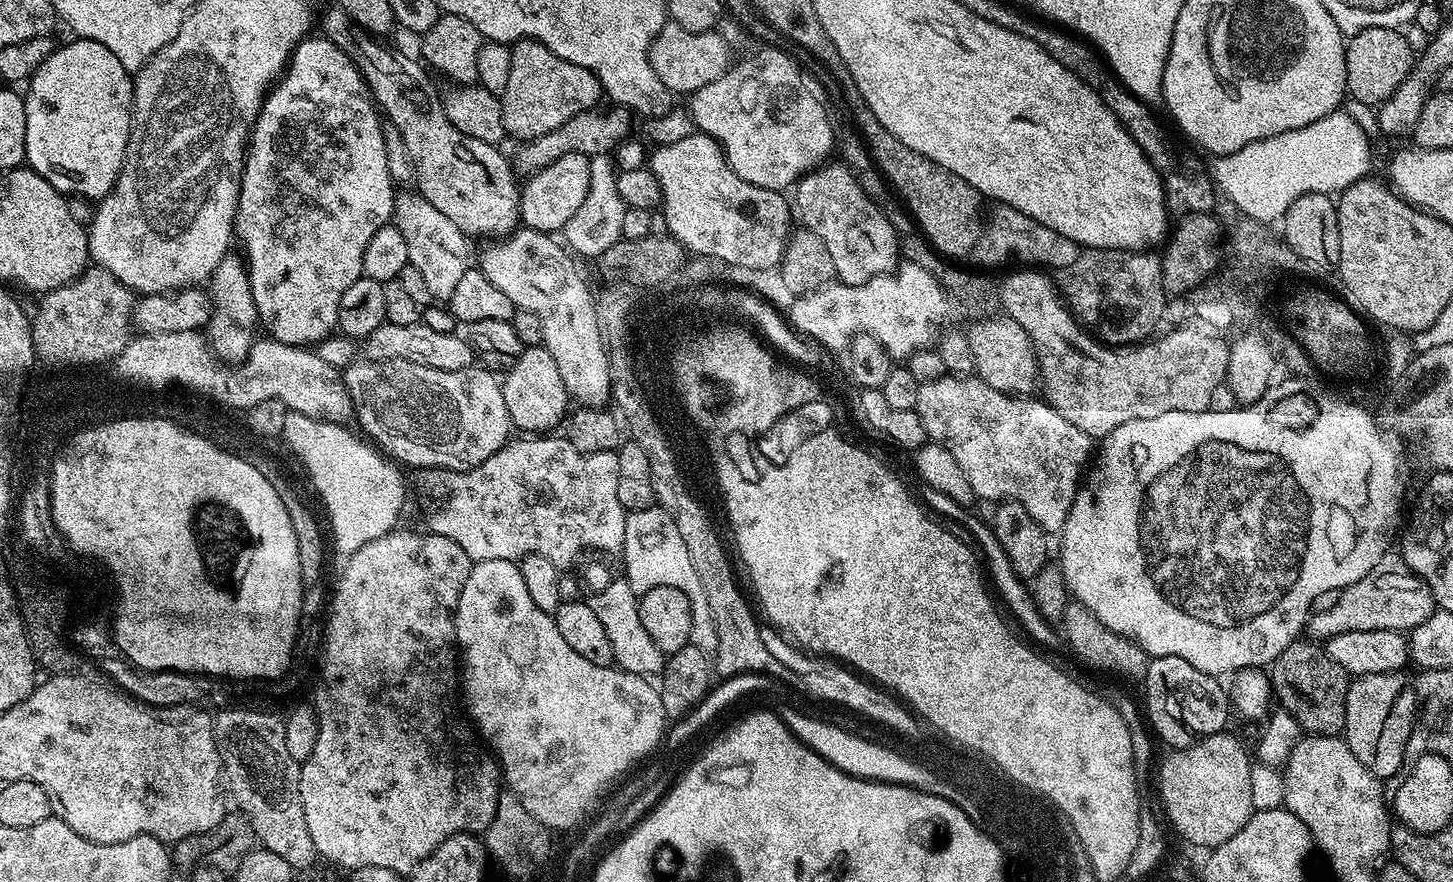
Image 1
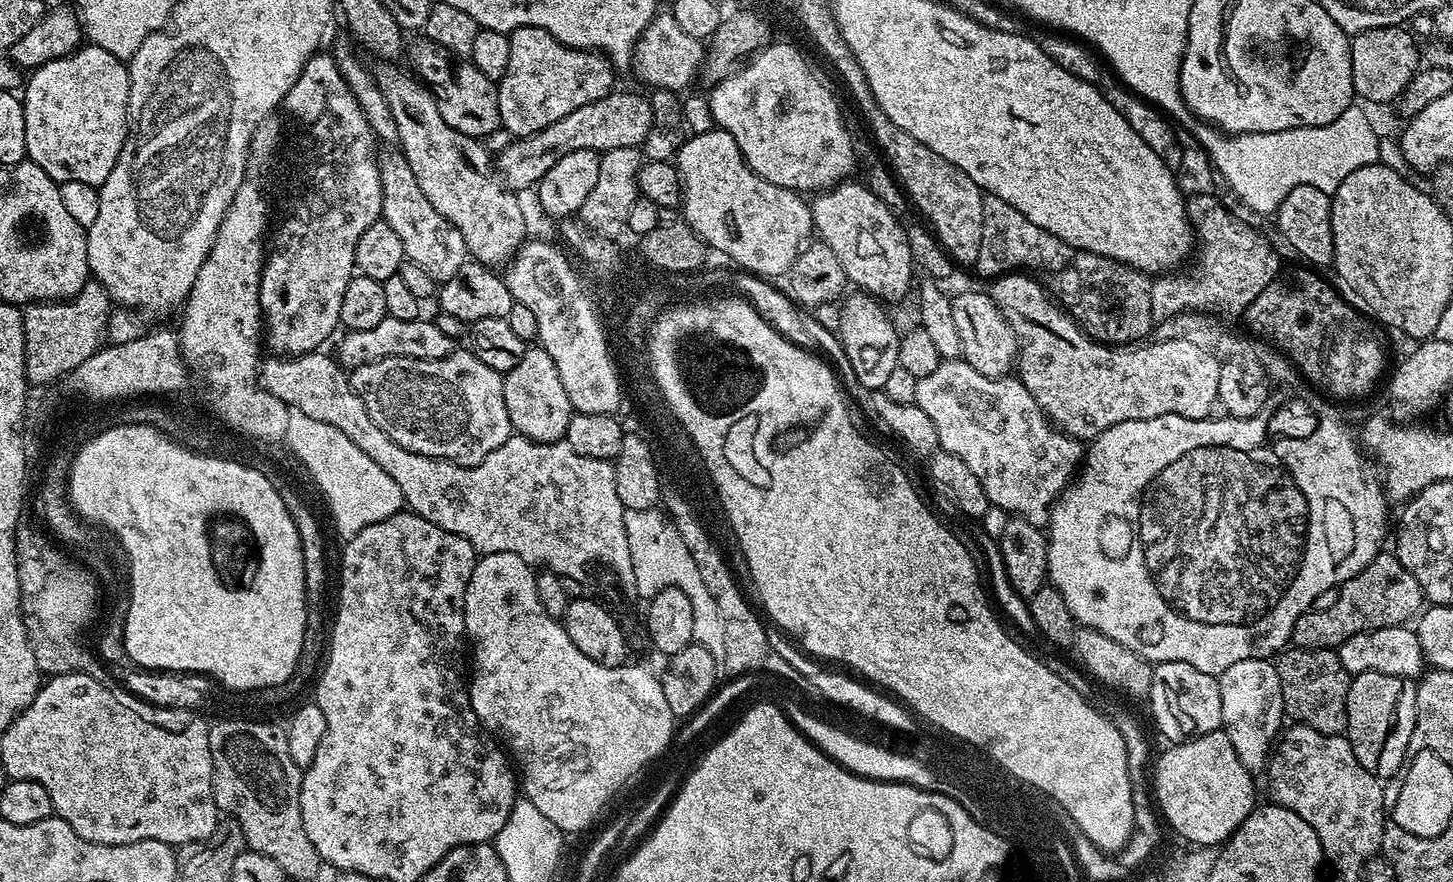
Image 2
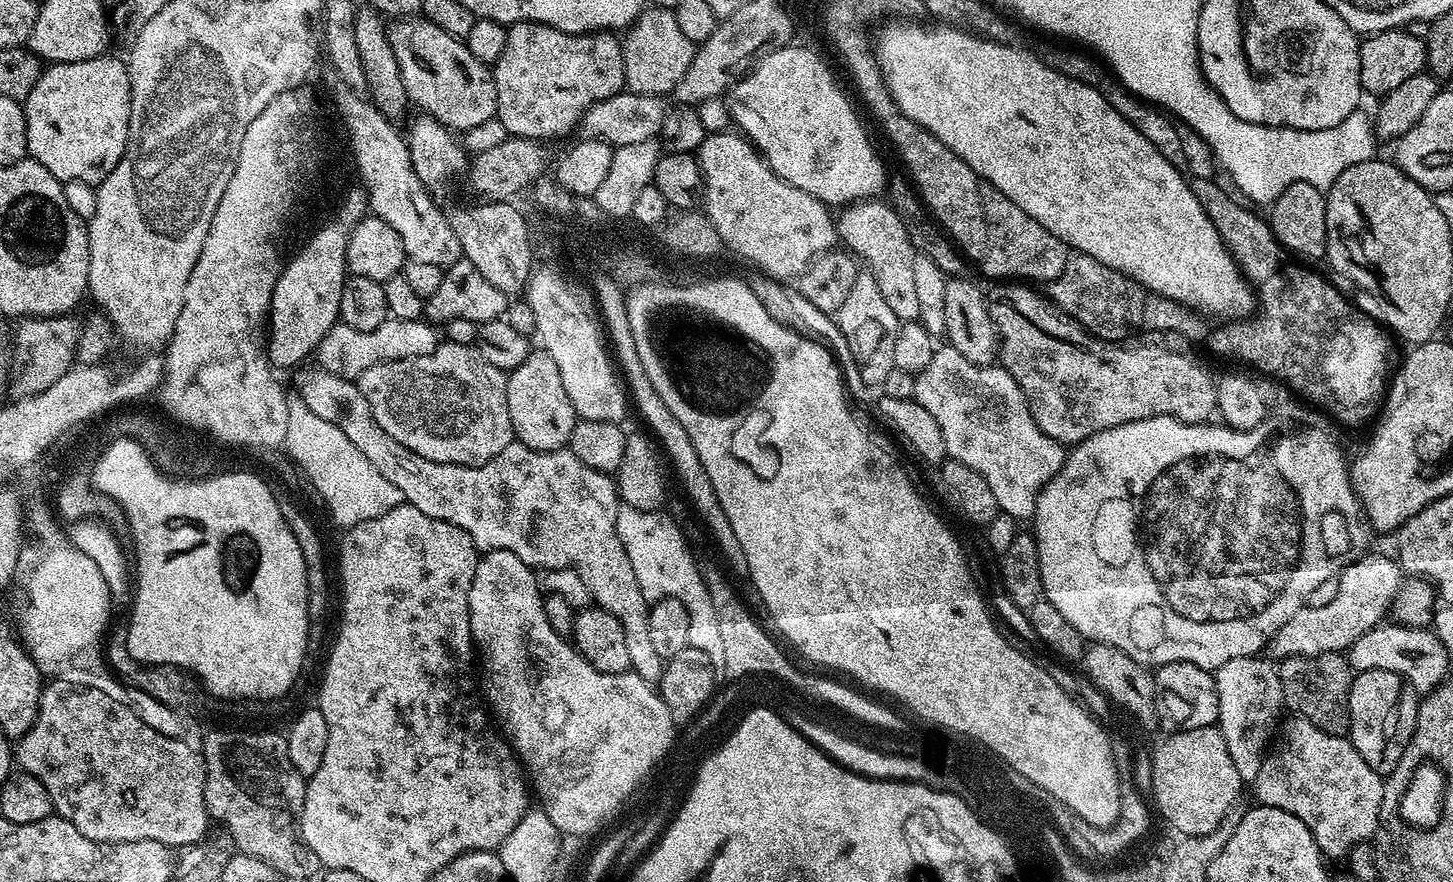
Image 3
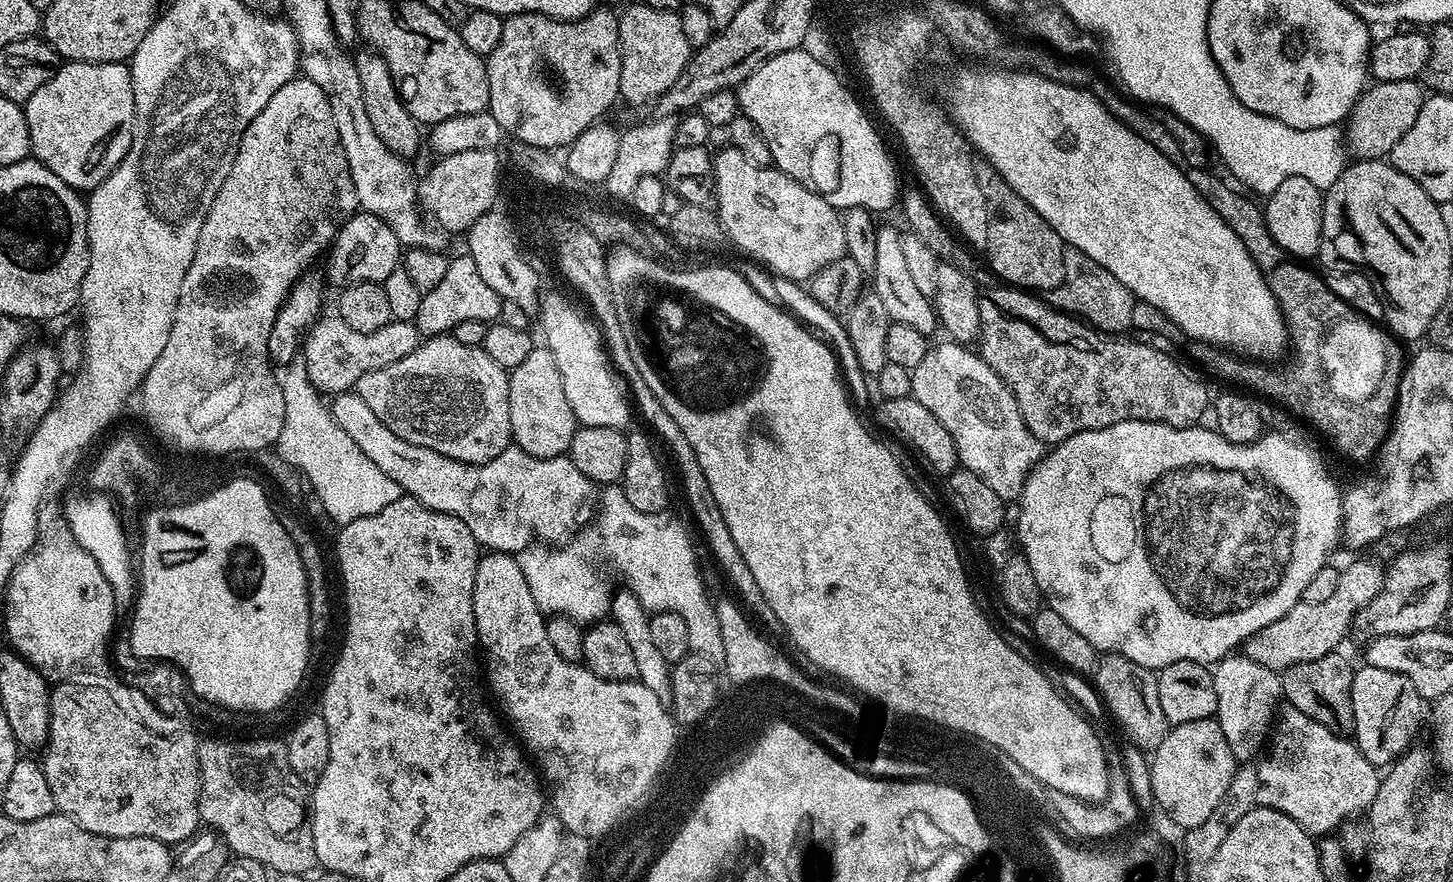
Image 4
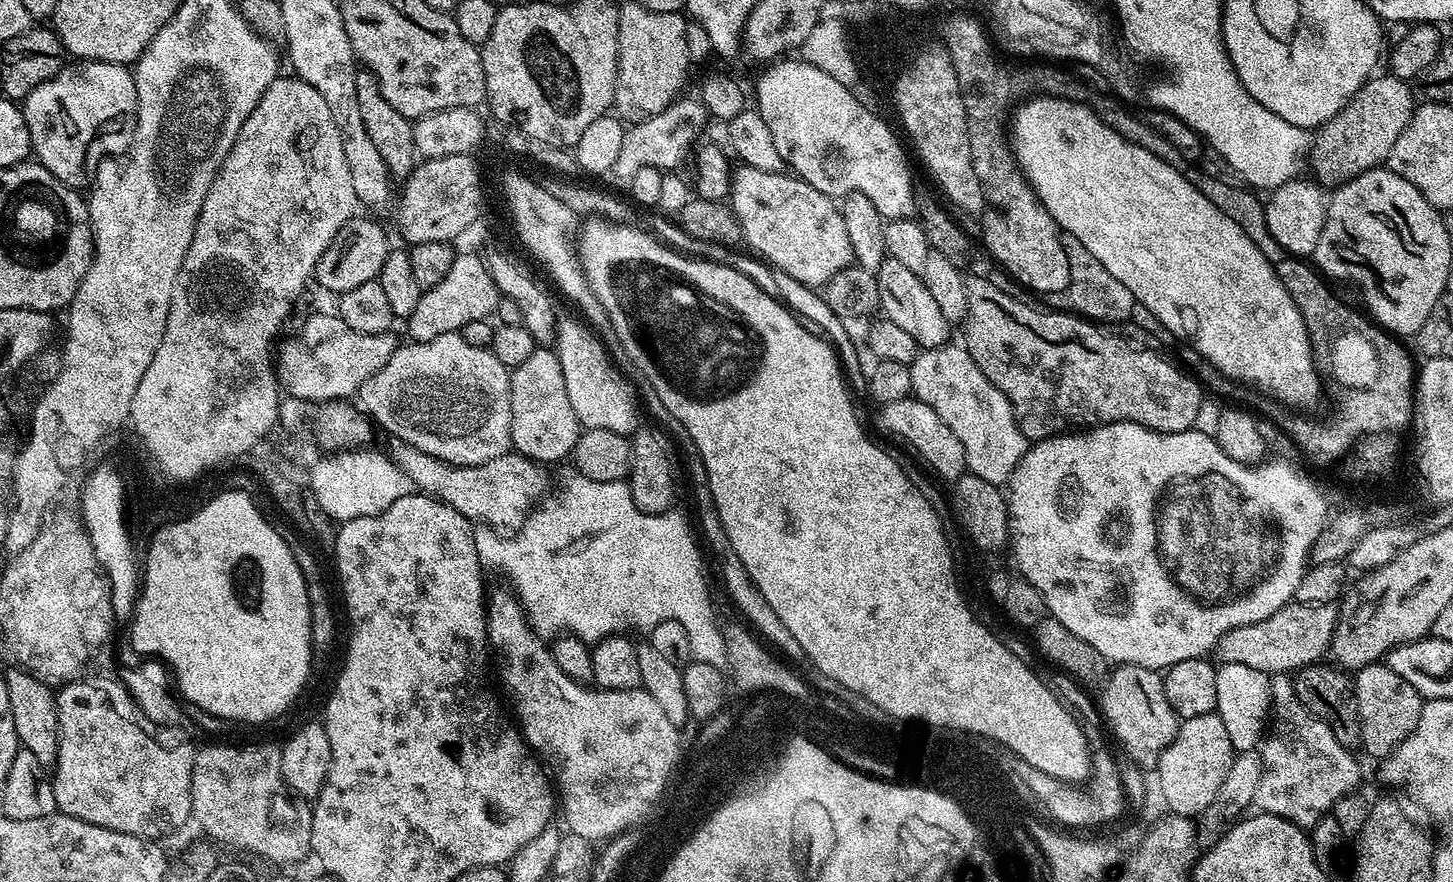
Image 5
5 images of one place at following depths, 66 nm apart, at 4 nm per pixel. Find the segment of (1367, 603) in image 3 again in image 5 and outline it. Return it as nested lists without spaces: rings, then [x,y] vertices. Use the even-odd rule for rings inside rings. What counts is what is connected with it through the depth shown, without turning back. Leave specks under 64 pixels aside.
[[[1293,602],[1282,606],[1270,618],[1257,624],[1238,626],[1216,643],[1214,656],[1221,665],[1242,663],[1267,674],[1295,674],[1307,664],[1325,659],[1332,647],[1338,608],[1331,604],[1301,604]]]

